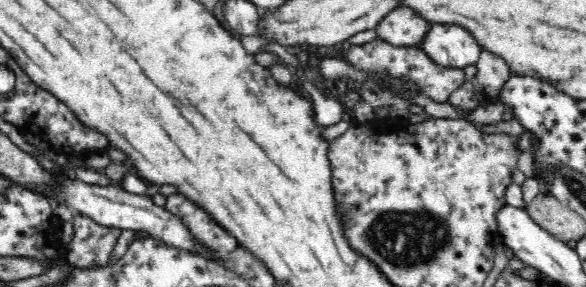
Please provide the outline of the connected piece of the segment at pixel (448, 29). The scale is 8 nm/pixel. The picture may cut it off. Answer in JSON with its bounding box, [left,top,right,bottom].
[420,24,484,69]

